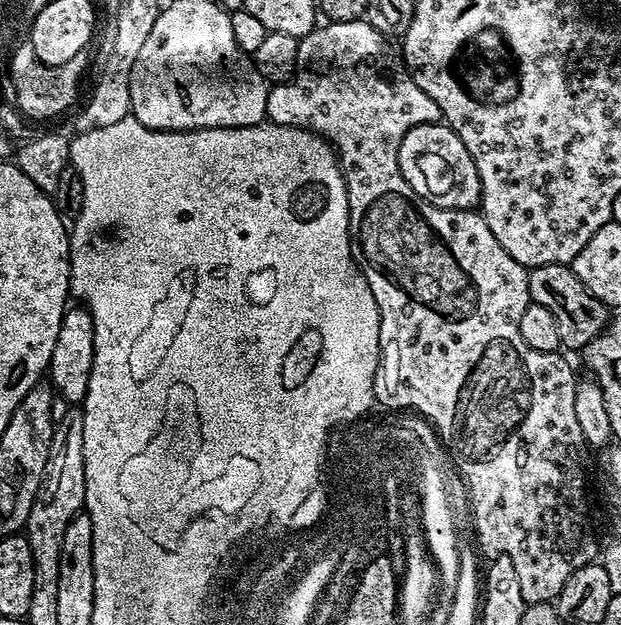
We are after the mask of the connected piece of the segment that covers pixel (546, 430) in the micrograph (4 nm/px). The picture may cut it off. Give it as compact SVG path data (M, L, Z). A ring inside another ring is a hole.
M367 19L359 21L328 21L312 32L299 38L298 66L295 77L287 83L276 83L268 90L266 99L266 117L274 125L293 125L299 129L308 129L326 138L329 145L336 150L340 159L340 169L344 173L344 182L348 191L348 236L352 243L352 255L356 258L360 272L363 273L370 291L374 295L374 303L378 303L380 312L380 345L381 364L383 366L383 385L380 385L381 403L389 403L390 407L402 405L418 405L424 412L433 412L437 417L437 425L446 430L455 440L453 461L460 476L467 485L470 502L470 520L476 524L476 537L480 540L481 554L488 553L489 558L508 557L514 563L514 571L518 571L518 583L522 587L522 599L525 605L534 603L555 602L562 591L566 579L578 571L578 567L593 564L597 560L596 537L592 534L592 521L588 518L588 497L584 494L584 452L586 446L582 427L578 427L578 419L574 415L574 391L578 374L572 365L559 352L543 353L534 351L534 347L526 347L526 339L522 339L520 320L522 311L530 304L528 296L529 270L520 265L494 239L494 231L476 233L480 229L479 212L471 209L443 209L427 200L417 197L406 179L399 171L399 144L403 137L415 125L430 124L441 120L440 108L418 83L414 83L412 73L404 63L403 56L391 45L389 38L377 31Z

